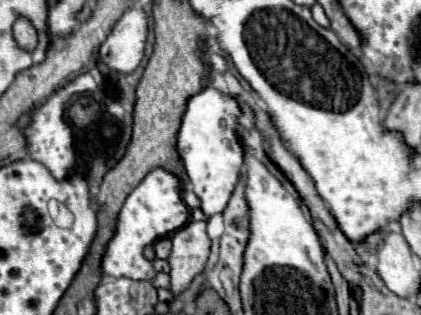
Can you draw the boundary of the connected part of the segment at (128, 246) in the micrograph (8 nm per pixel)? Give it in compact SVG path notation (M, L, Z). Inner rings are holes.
M163 168L151 170L139 182L139 186L131 192L131 196L127 196L127 200L119 212L115 236L111 238L105 258L103 258L103 274L105 276L125 276L131 280L153 280L153 276L157 272L155 272L155 268L153 268L153 272L145 270L149 266L149 260L143 256L143 248L157 242L159 238L171 236L187 220L189 220L189 210L183 204L181 194L179 194L179 178L171 176L171 172L163 172Z

